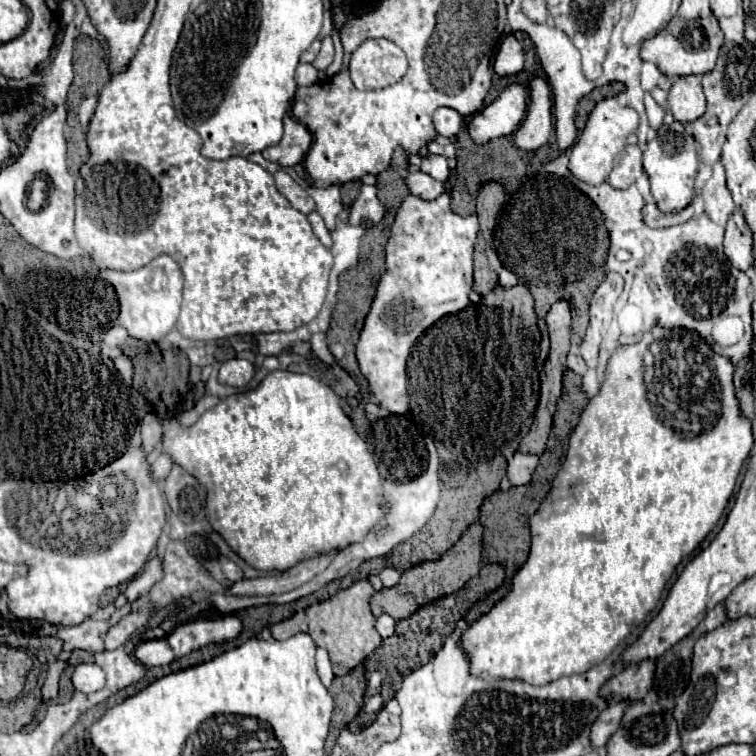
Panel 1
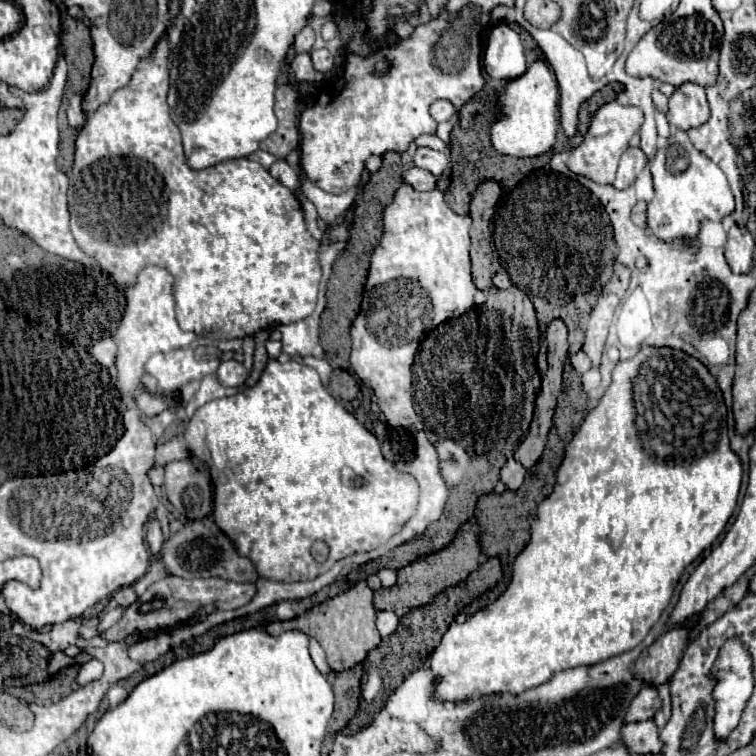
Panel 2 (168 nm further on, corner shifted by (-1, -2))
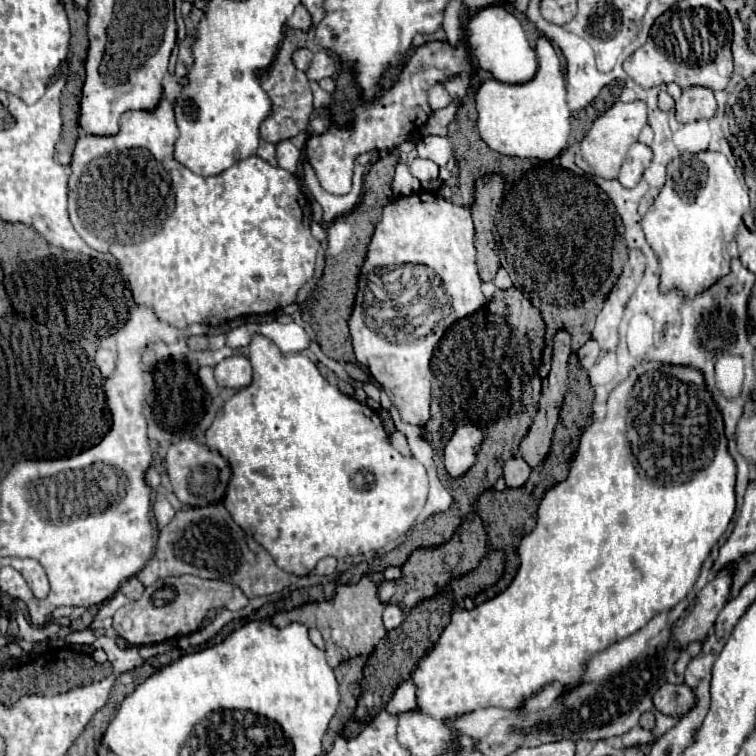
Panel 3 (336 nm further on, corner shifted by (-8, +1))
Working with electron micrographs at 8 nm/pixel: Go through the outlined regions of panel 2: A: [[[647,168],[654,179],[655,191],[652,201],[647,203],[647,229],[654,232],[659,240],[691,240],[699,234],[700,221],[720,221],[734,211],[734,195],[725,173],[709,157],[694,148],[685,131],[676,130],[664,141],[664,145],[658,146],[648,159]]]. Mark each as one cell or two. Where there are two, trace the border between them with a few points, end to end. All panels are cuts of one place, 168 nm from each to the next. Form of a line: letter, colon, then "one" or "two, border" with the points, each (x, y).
A: one

